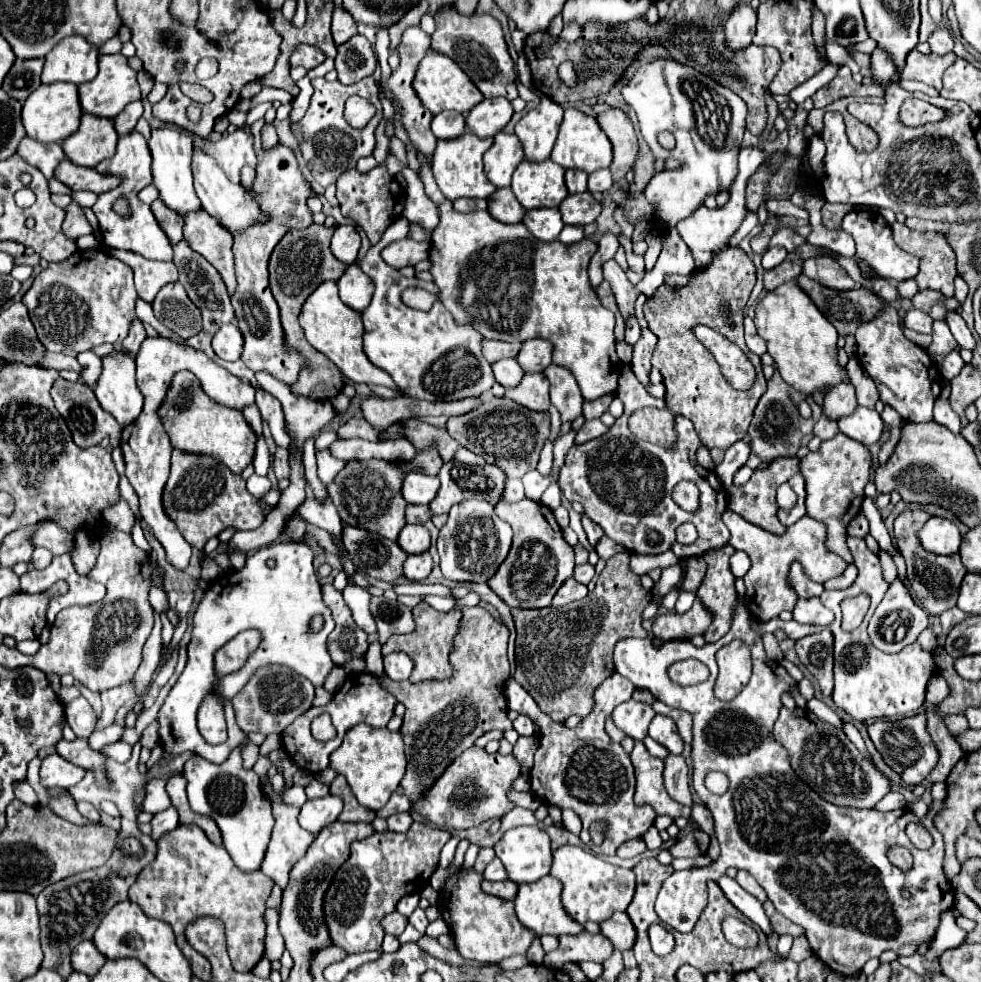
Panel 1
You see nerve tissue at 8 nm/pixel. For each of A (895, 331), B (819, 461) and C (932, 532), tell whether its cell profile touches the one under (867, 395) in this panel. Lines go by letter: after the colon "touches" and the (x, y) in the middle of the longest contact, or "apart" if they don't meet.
A: touches (869, 376)
B: apart
C: apart

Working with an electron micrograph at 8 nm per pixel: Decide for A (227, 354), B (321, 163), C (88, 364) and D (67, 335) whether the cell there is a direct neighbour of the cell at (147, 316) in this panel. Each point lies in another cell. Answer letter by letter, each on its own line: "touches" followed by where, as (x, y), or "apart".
A: apart
B: apart
C: apart
D: touches (134, 308)

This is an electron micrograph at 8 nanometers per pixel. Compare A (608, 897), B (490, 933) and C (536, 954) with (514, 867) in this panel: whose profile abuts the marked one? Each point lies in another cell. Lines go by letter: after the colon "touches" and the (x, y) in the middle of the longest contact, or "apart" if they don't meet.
A: touches (552, 862)
B: apart
C: apart

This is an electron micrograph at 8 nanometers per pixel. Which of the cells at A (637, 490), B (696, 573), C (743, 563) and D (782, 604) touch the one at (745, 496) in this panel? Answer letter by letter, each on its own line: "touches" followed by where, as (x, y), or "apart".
A: touches (727, 498)
B: apart
C: apart
D: touches (755, 524)

